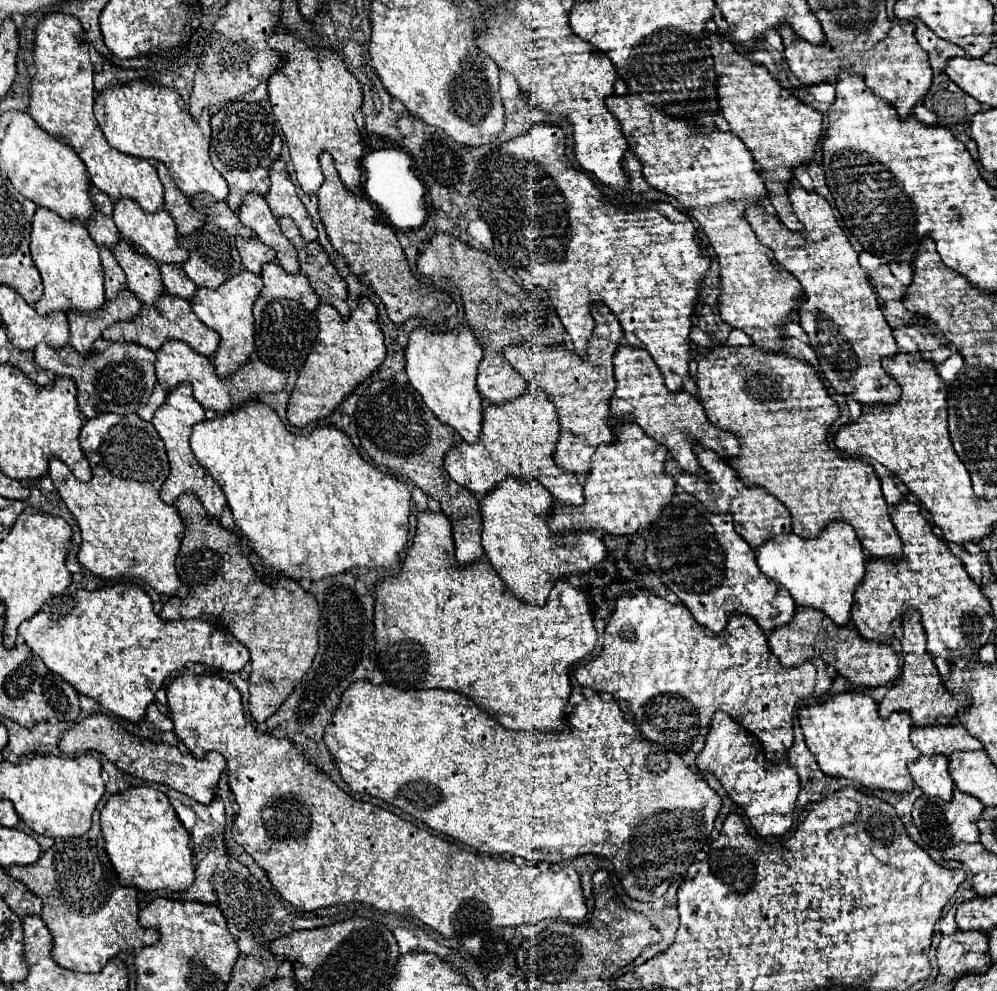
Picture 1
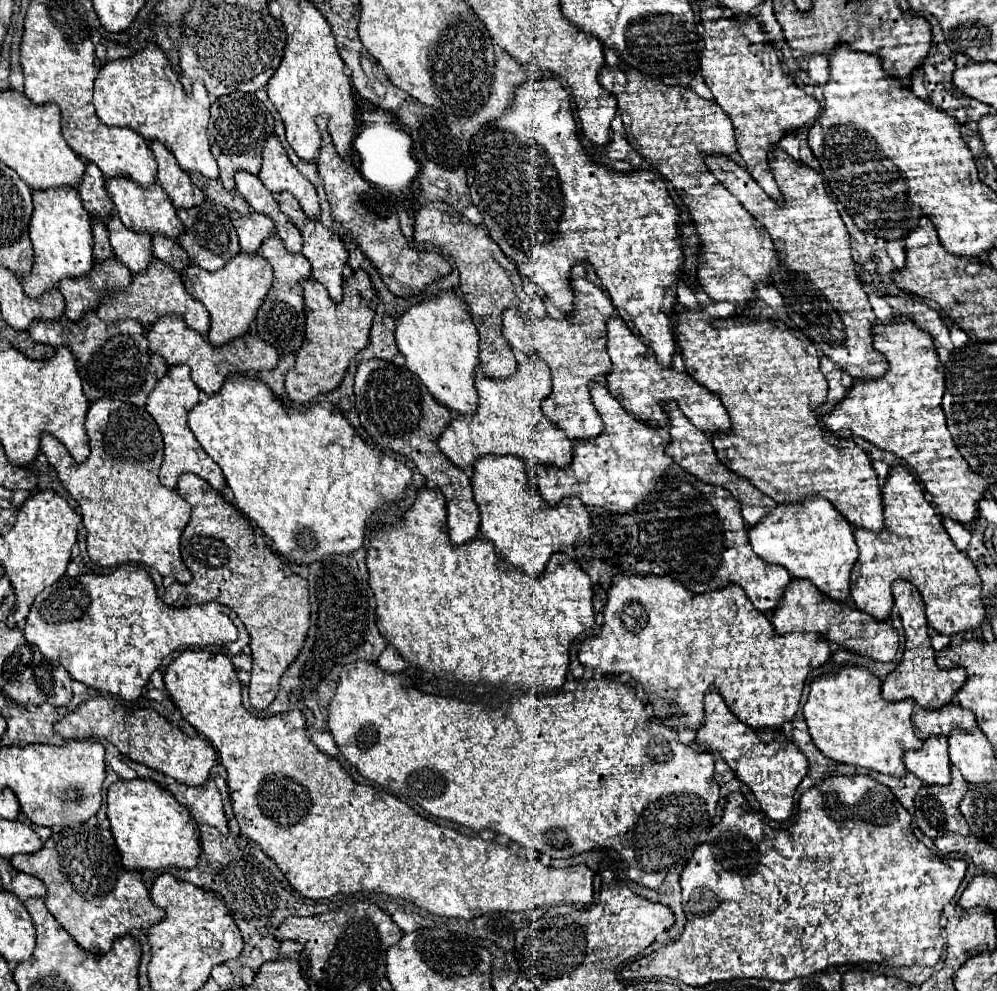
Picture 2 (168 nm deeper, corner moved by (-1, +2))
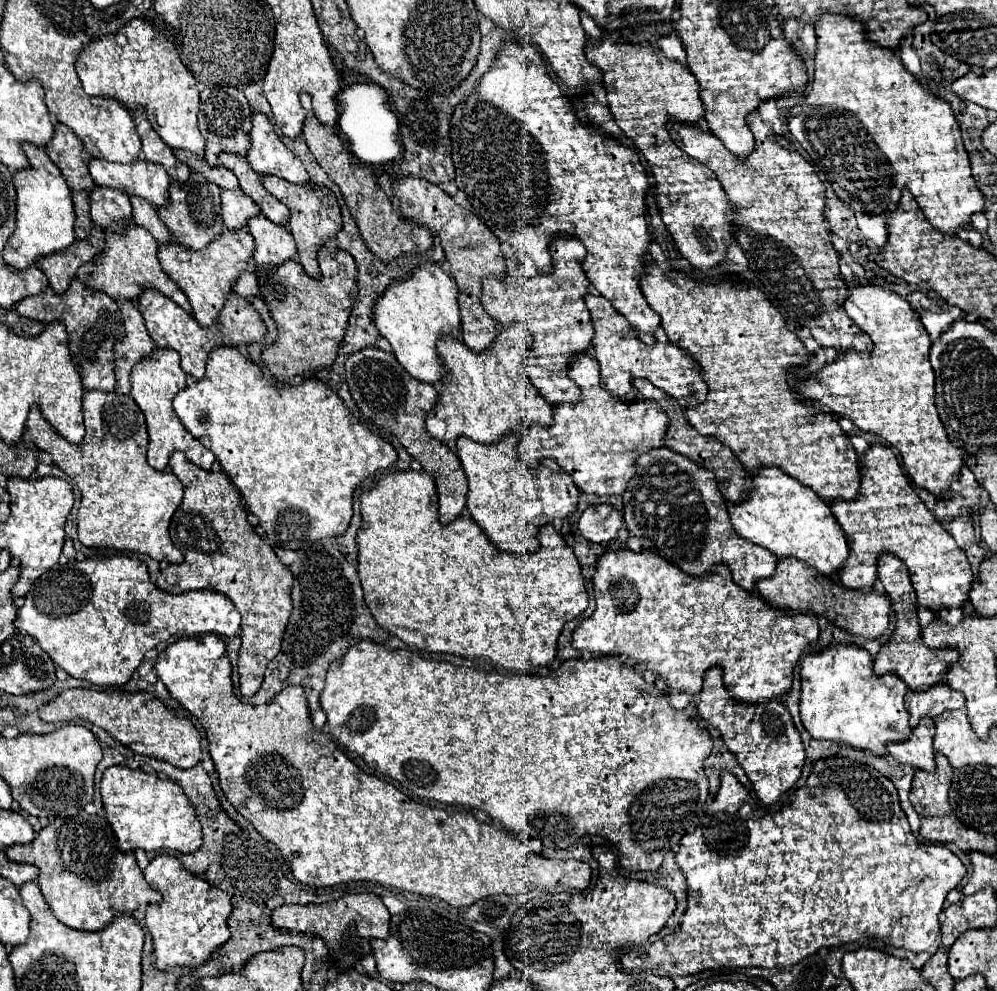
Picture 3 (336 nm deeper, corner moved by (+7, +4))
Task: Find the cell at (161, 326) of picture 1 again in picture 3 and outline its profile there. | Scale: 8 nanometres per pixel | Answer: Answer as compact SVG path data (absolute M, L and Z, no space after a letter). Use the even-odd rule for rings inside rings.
M132 222L128 224L124 234L106 232L106 250L102 250L100 256L96 256L90 264L84 264L78 270L78 280L90 290L100 290L100 292L108 294L112 300L126 298L130 302L138 302L140 294L144 290L152 288L152 290L158 290L160 294L168 296L170 300L174 300L188 314L192 314L192 306L190 306L186 294L160 266L158 242L152 238L152 234L148 234L146 230L140 230L140 226L136 226Z

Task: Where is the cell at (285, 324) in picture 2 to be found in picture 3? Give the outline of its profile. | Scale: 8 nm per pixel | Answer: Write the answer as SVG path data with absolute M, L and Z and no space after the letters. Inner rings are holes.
M262 214L248 220L248 232L256 240L256 268L272 270L280 266L286 260L298 260L294 238L288 228L276 226L274 222L268 222Z

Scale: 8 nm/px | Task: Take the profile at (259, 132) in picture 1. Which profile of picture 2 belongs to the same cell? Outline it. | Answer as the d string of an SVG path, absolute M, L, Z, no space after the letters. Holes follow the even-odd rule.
M232 92L226 96L216 98L210 108L210 124L208 124L208 138L212 154L220 168L220 180L226 190L234 190L234 172L248 170L250 174L260 172L262 162L262 146L268 136L274 134L274 118L270 110L254 96L244 92Z

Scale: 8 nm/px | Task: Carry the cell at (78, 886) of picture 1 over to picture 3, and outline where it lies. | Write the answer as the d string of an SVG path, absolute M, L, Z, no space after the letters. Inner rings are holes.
M82 810L72 818L56 818L36 834L32 844L6 848L6 856L12 862L38 866L46 904L62 924L74 930L100 932L116 914L132 914L140 906L160 902L160 892L146 884L134 854L122 854L116 848L110 824L98 814L90 816Z

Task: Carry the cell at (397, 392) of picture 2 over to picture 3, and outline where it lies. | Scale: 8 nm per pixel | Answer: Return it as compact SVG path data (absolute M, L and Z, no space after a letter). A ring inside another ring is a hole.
M364 348L348 356L344 366L346 366L346 382L360 414L368 420L368 424L374 424L378 430L386 428L390 434L394 434L398 442L406 448L406 452L414 460L418 460L428 474L434 476L438 490L440 522L450 524L466 508L466 474L462 470L458 456L442 442L430 438L428 432L424 430L426 414L434 408L438 398L434 386L414 380L408 372L402 370L394 354L382 352L380 348Z

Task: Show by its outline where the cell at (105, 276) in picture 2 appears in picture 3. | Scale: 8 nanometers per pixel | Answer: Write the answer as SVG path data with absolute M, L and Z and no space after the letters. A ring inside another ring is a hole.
M94 226L88 240L76 240L68 250L52 254L52 258L44 258L44 262L40 262L40 268L46 274L50 288L56 294L64 294L78 268L82 264L92 262L102 250L104 250L104 230Z

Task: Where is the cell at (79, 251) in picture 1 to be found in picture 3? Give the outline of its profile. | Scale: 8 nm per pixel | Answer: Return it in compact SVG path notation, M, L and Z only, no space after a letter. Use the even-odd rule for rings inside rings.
M24 144L26 156L30 160L30 170L22 170L14 174L14 186L16 186L16 232L12 234L12 240L2 252L2 258L6 264L10 264L16 270L26 270L34 266L40 258L66 250L76 242L74 234L74 202L72 192L68 188L66 178L62 172L50 162L48 154L32 144Z

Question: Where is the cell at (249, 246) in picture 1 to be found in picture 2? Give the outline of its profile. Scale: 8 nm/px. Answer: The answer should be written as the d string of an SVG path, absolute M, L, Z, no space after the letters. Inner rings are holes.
M230 212L230 220L238 232L238 240L240 240L240 248L244 252L258 252L260 244L272 236L272 232L276 230L272 220L268 216L260 216L258 212L250 212L248 216L240 216L238 212Z

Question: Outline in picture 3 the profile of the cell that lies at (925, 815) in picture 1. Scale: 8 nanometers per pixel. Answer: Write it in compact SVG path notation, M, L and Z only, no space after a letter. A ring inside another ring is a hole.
M936 754L934 774L916 770L910 788L910 802L920 818L936 818L952 814L952 808L948 804L950 782L952 782L952 766L944 758L944 754Z

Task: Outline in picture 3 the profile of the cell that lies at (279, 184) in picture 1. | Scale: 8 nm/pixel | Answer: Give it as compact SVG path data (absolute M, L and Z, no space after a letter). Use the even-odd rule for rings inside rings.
M257 112L252 117L250 150L246 160L258 176L274 174L292 184L308 184L308 172L302 162L280 142L268 117Z

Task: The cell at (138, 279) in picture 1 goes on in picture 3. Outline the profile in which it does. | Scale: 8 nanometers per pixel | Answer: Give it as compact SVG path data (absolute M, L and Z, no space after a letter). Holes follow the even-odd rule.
M100 186L94 188L90 194L90 206L92 222L102 230L122 232L124 222L132 220L130 198L126 194L120 194L120 190L104 190Z

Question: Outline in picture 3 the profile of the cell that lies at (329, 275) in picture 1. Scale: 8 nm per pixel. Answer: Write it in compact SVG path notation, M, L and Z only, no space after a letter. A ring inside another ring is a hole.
M262 178L264 188L276 196L282 204L286 204L290 208L290 230L292 236L296 240L296 248L298 248L298 256L300 256L300 264L304 266L306 274L310 278L320 278L320 264L318 264L318 250L320 246L324 246L326 240L334 238L340 230L342 230L342 218L340 218L340 206L334 198L334 194L328 188L316 186L316 184L308 184L308 186L292 186L290 182L284 182L282 178Z

